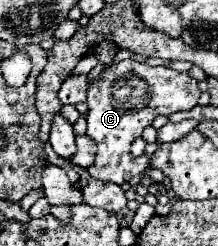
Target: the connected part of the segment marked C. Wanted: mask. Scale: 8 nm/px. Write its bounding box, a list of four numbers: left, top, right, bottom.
[86,60,198,184]

